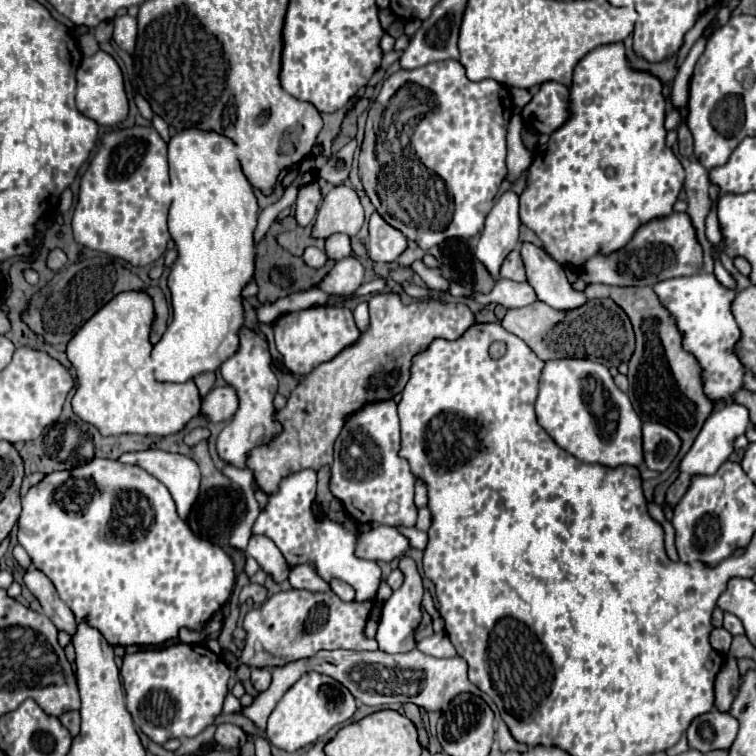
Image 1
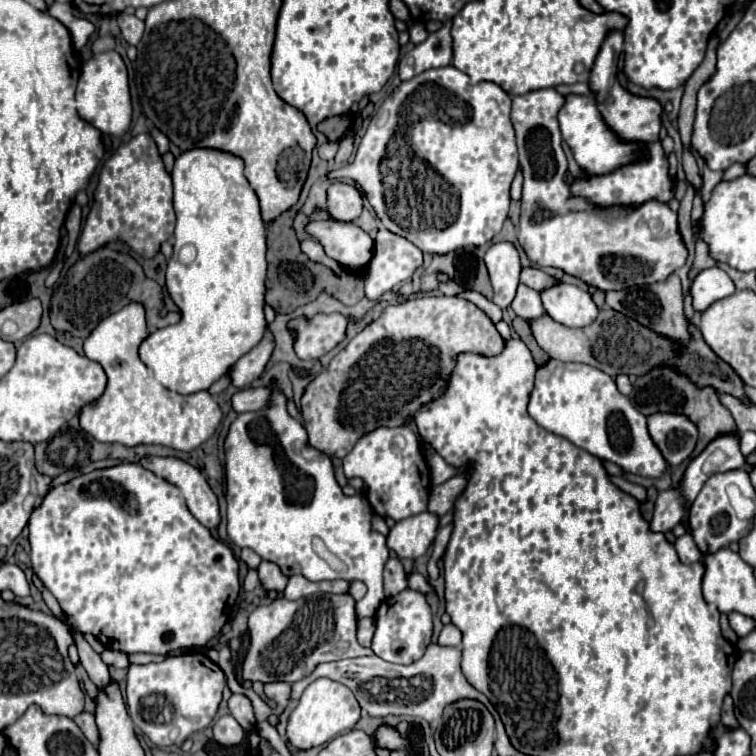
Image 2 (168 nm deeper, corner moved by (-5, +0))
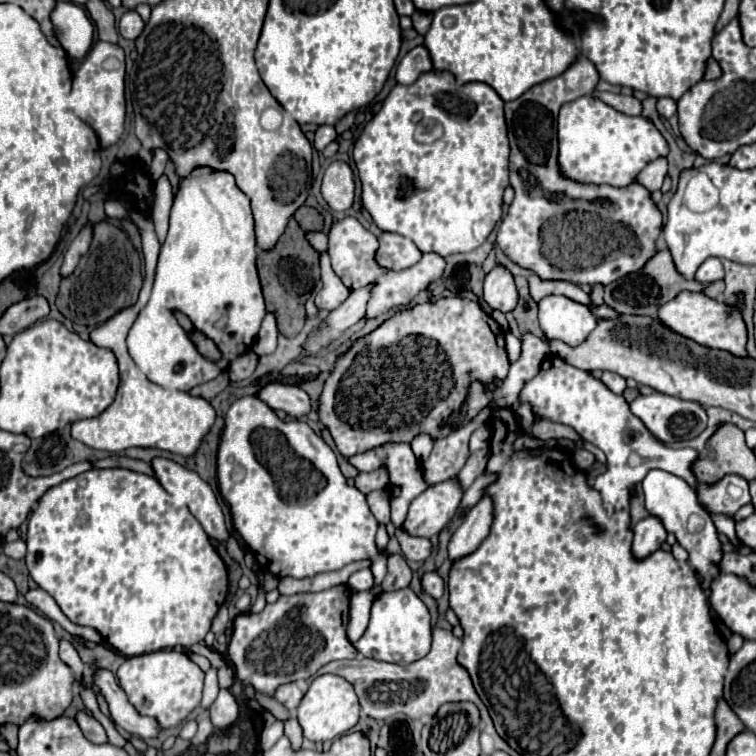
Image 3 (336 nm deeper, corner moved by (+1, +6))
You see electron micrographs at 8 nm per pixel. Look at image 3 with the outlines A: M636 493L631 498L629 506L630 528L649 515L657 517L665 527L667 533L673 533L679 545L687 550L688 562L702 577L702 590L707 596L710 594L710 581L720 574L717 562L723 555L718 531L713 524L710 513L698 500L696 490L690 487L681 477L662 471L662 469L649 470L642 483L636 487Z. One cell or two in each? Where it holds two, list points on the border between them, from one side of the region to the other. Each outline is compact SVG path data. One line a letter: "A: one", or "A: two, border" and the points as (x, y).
A: two, border (640, 484), (644, 495), (643, 505), (649, 514)

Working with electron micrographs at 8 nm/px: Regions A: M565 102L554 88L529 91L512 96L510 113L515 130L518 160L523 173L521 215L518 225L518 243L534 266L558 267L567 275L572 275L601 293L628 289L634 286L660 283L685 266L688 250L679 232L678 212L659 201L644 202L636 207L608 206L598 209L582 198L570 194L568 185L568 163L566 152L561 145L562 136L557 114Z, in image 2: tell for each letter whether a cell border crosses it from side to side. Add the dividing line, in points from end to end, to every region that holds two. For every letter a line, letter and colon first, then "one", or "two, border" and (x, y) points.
A: one

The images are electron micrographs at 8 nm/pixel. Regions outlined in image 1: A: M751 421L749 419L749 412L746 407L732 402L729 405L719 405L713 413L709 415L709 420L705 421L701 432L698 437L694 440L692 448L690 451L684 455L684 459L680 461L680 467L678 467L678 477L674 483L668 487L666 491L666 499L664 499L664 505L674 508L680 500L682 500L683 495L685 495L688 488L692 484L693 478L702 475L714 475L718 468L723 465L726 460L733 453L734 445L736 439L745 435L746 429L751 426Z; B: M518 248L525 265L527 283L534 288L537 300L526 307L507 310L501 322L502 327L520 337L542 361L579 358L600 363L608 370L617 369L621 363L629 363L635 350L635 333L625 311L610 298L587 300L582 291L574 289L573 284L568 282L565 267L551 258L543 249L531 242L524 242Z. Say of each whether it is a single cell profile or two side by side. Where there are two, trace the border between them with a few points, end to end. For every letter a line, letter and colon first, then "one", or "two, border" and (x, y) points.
A: one
B: two, border (537, 300), (559, 311), (568, 311), (580, 307), (587, 300)

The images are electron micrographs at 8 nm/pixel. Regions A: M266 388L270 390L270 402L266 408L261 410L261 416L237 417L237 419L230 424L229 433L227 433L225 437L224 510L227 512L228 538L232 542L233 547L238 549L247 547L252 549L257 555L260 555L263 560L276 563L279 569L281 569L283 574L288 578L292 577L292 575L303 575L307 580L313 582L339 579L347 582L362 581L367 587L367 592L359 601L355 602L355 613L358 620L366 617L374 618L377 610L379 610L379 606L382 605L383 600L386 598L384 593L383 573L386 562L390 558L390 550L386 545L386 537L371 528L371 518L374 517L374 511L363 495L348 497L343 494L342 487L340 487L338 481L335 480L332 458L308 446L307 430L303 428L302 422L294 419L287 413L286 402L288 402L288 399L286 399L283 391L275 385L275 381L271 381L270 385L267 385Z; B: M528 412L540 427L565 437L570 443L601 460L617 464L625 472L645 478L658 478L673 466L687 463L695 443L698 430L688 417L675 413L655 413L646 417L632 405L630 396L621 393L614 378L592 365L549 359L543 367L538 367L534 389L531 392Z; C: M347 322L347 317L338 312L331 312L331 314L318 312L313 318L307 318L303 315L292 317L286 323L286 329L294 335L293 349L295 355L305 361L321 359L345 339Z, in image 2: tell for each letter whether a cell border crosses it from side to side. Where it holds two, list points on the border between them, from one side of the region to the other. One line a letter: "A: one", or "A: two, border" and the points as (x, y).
A: one
B: two, border (647, 417), (648, 435), (668, 465)
C: one

